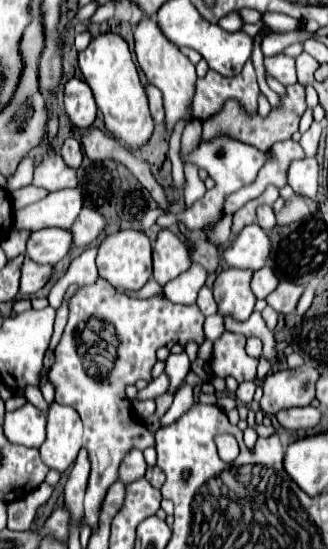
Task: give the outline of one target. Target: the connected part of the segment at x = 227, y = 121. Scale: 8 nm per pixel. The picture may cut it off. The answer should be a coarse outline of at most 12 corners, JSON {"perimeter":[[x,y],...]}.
{"perimeter":[[286,86],[266,118],[236,100],[202,120],[204,138],[228,134],[270,150],[292,138],[306,110],[304,86]]}

